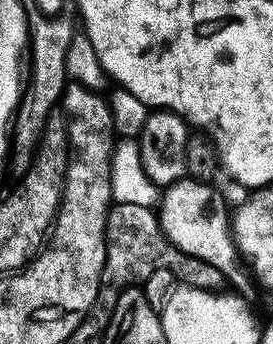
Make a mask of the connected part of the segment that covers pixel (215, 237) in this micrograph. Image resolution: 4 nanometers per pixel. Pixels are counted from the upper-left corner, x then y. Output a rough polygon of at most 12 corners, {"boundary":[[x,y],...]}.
{"boundary":[[184,177],[160,194],[163,234],[200,261],[239,257],[211,183]]}

